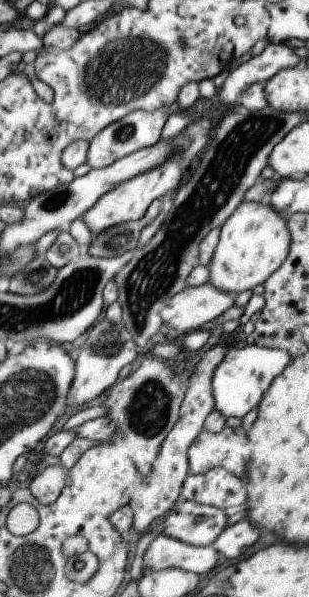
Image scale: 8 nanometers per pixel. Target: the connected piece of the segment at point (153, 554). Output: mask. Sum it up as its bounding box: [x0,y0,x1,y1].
[143,533,219,576]

